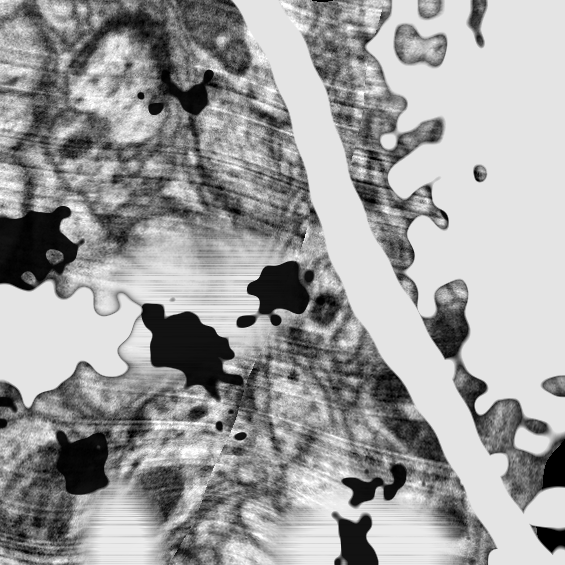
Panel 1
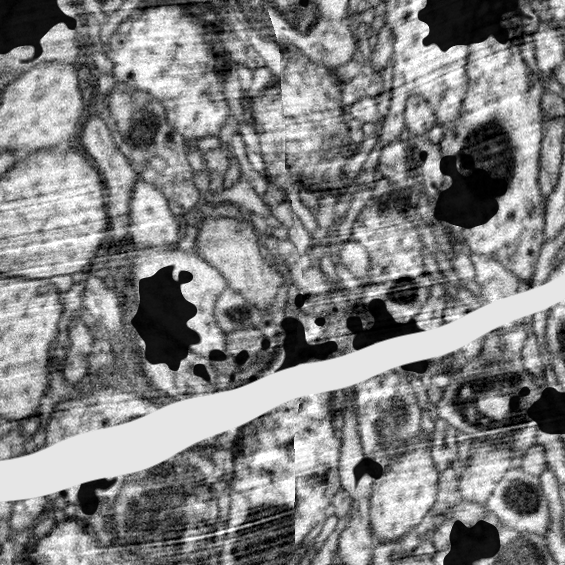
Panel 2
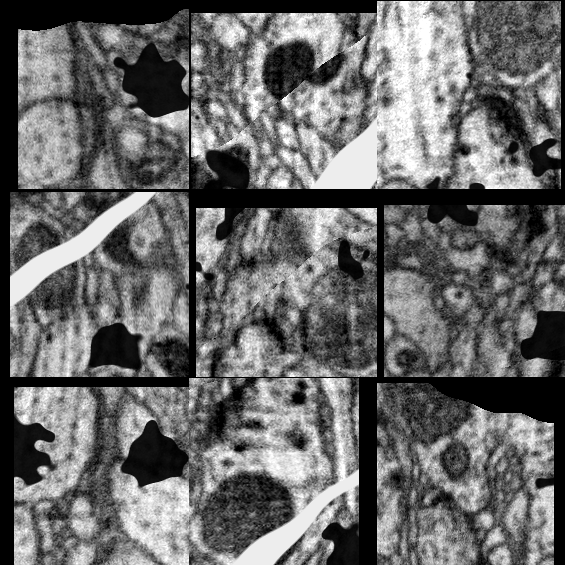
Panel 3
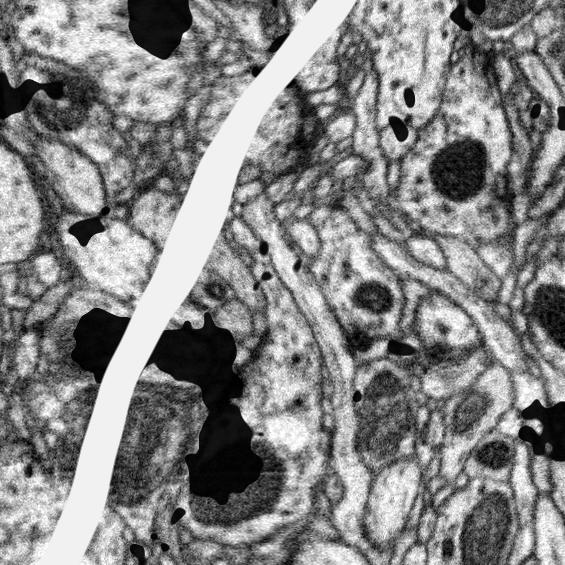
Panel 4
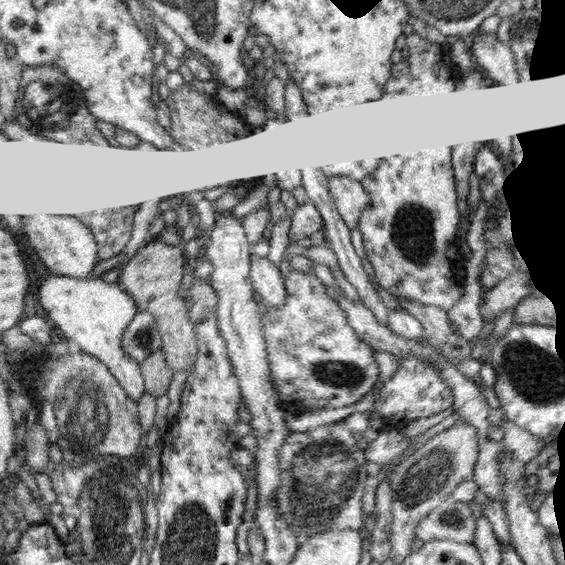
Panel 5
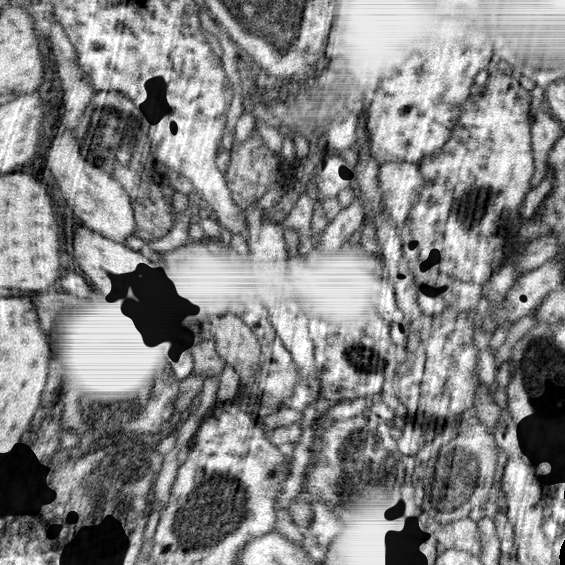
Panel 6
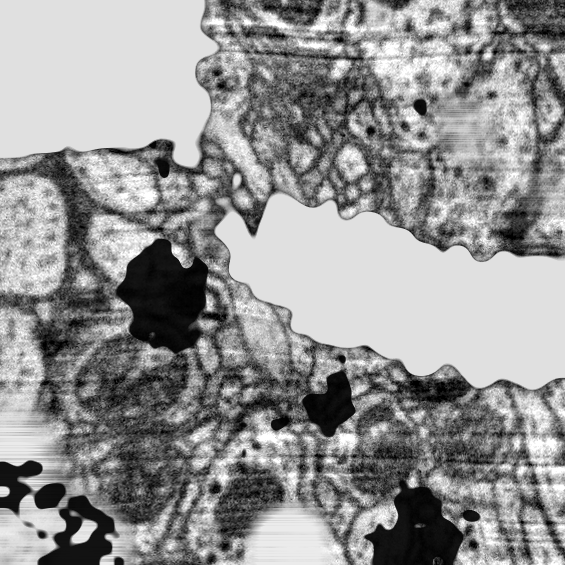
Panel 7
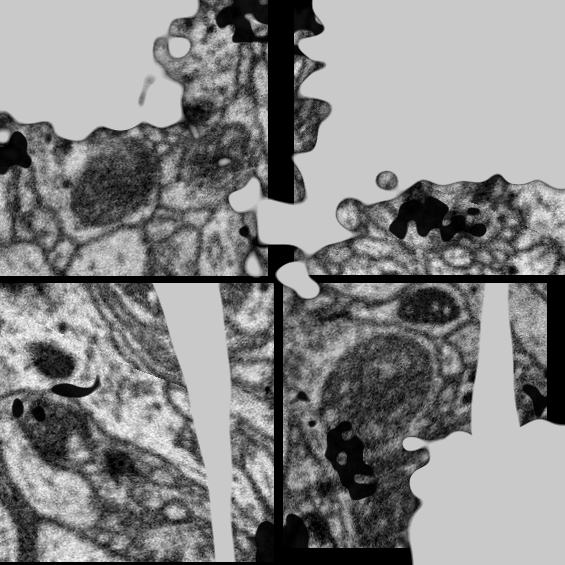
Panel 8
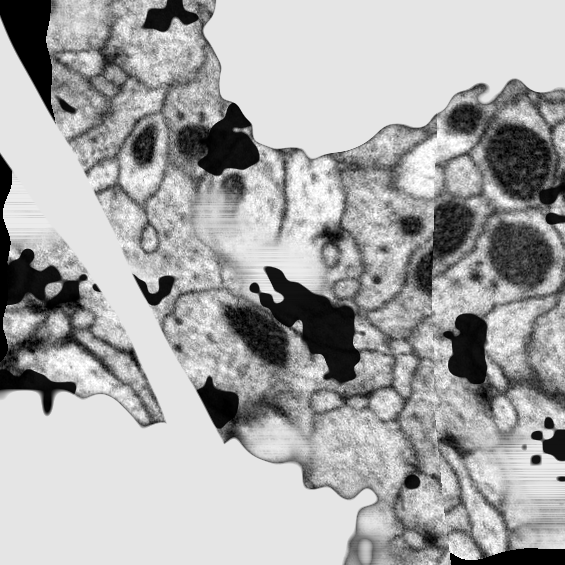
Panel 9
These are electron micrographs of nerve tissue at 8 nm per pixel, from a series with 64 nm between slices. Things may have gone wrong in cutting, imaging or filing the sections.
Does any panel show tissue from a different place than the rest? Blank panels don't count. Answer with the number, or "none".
9

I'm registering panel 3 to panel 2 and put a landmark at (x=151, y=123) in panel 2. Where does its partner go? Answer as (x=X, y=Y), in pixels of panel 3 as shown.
(x=165, y=159)

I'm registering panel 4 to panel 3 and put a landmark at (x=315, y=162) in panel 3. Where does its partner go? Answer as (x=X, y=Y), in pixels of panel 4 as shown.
(x=475, y=283)

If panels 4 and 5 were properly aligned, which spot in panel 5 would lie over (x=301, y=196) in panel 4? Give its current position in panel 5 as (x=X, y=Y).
(x=275, y=241)

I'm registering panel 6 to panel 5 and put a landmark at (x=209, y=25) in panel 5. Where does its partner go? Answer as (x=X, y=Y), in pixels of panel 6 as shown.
(x=291, y=51)

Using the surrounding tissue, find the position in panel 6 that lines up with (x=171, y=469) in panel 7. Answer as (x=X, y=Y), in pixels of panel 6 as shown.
(x=136, y=490)

